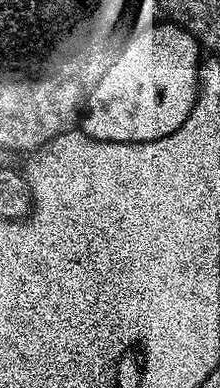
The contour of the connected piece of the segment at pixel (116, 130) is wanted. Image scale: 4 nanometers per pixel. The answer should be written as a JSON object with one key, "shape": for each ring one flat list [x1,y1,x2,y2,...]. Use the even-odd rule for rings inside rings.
{"shape":[[156,25,150,31,133,35,113,61,110,75,103,78,94,96,87,100,81,129,95,139,114,143,148,143,169,137,181,129,197,102,201,66,199,51,201,47,195,36,178,25]]}

